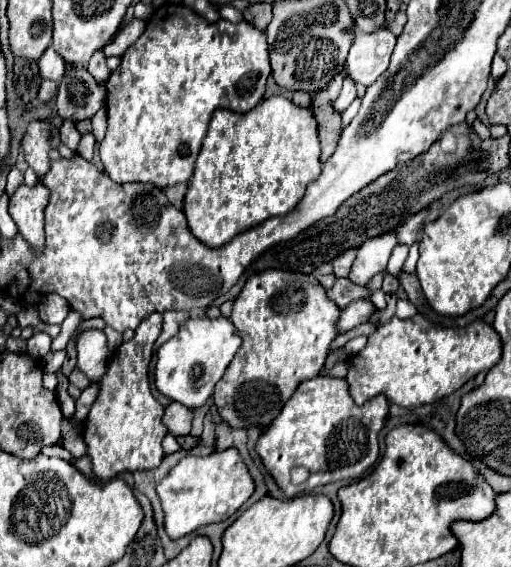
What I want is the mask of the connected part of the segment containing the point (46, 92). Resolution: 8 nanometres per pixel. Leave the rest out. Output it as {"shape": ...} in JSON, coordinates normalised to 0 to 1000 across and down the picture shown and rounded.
{"shape":[[[84,143],[80,153],[76,153],[76,175],[84,182],[96,182],[112,164],[112,146],[108,143]]]}

